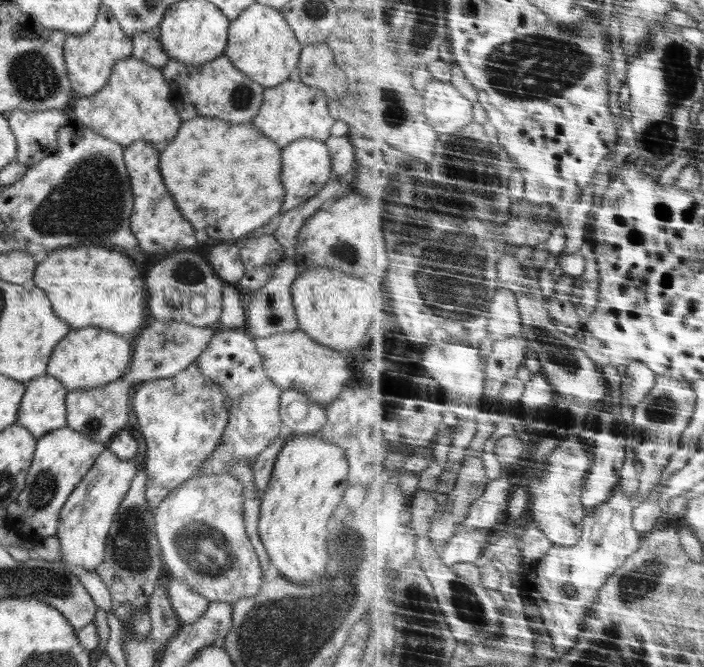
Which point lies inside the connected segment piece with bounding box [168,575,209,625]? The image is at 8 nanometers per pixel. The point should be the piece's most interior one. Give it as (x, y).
(188, 606)

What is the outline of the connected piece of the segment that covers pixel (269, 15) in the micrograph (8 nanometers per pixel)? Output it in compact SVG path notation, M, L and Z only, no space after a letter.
M254 2L240 16L229 21L227 45L223 54L250 80L264 88L273 88L295 77L302 47L281 11Z

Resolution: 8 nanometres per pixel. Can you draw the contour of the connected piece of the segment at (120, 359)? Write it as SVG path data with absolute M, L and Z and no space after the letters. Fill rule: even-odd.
M104 328L70 329L52 351L47 374L56 377L68 391L90 390L122 378L129 370L132 353L130 343Z

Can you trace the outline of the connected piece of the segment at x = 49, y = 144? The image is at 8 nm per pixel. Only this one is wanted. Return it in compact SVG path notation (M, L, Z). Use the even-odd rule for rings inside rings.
M20 109L8 115L10 129L16 137L16 161L28 167L58 151L58 131L67 124L61 110L26 113Z

